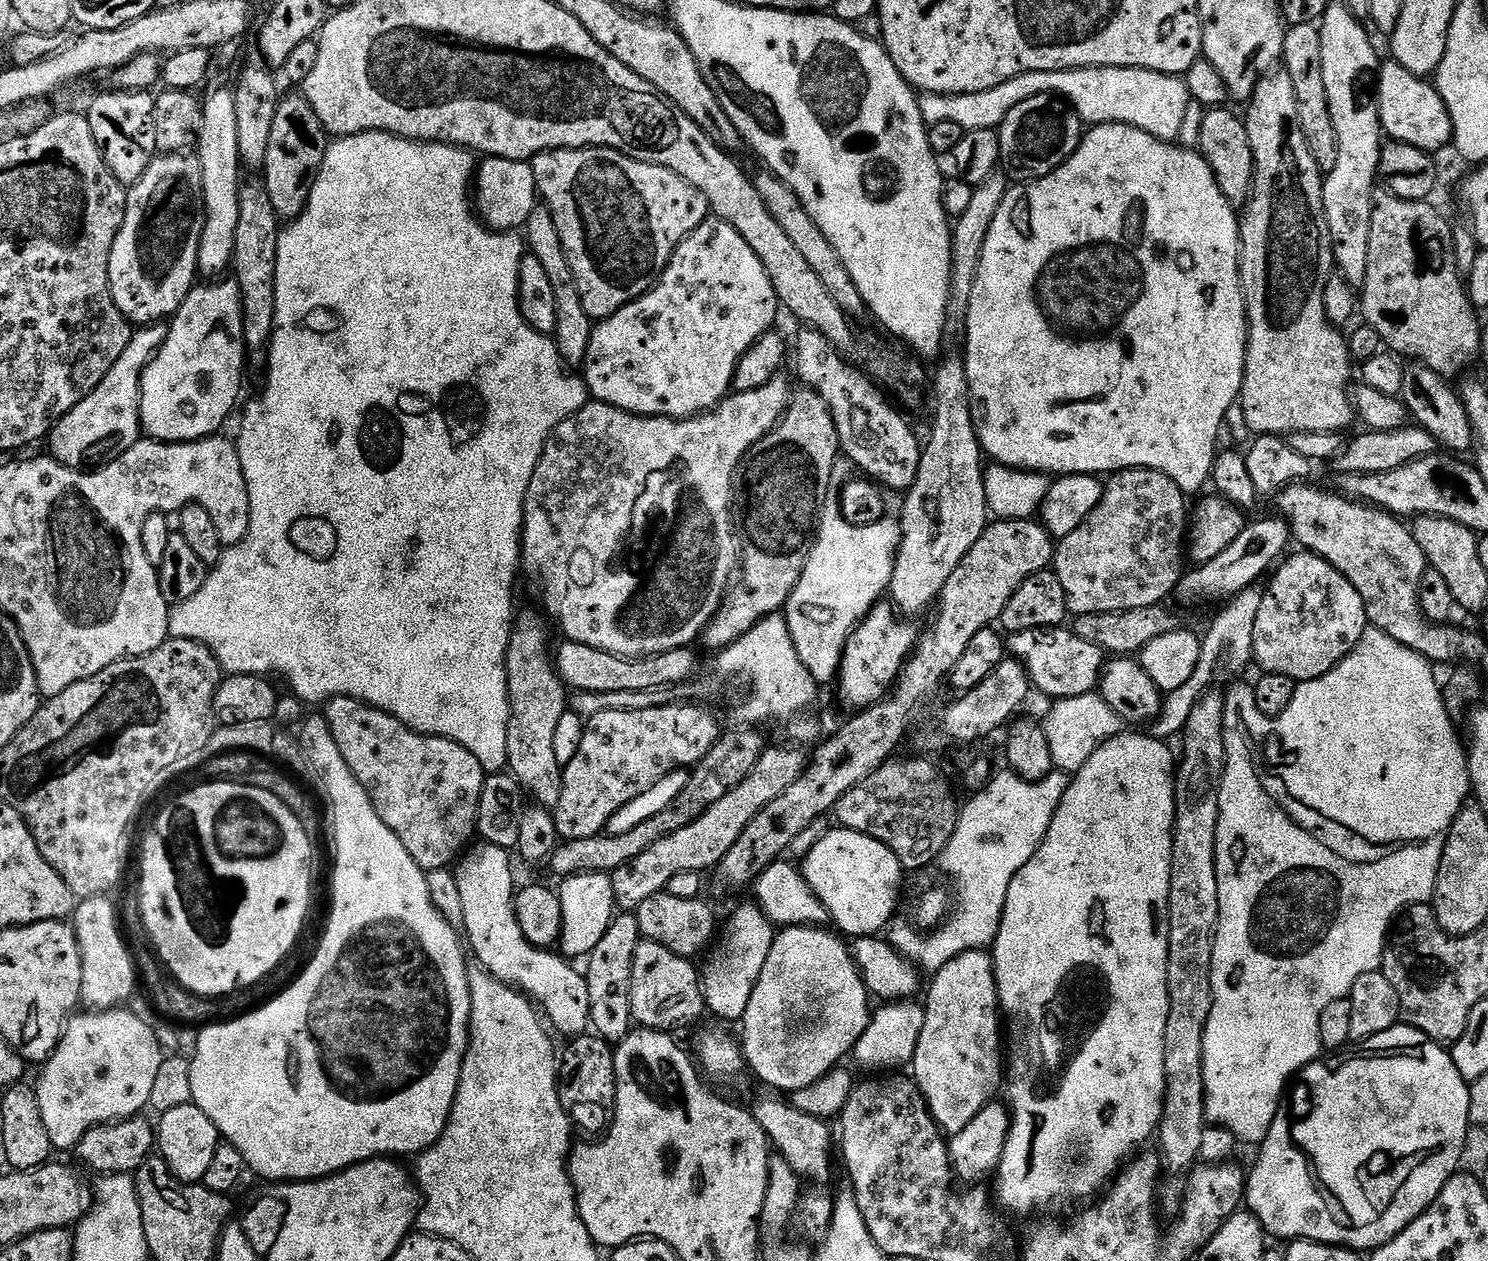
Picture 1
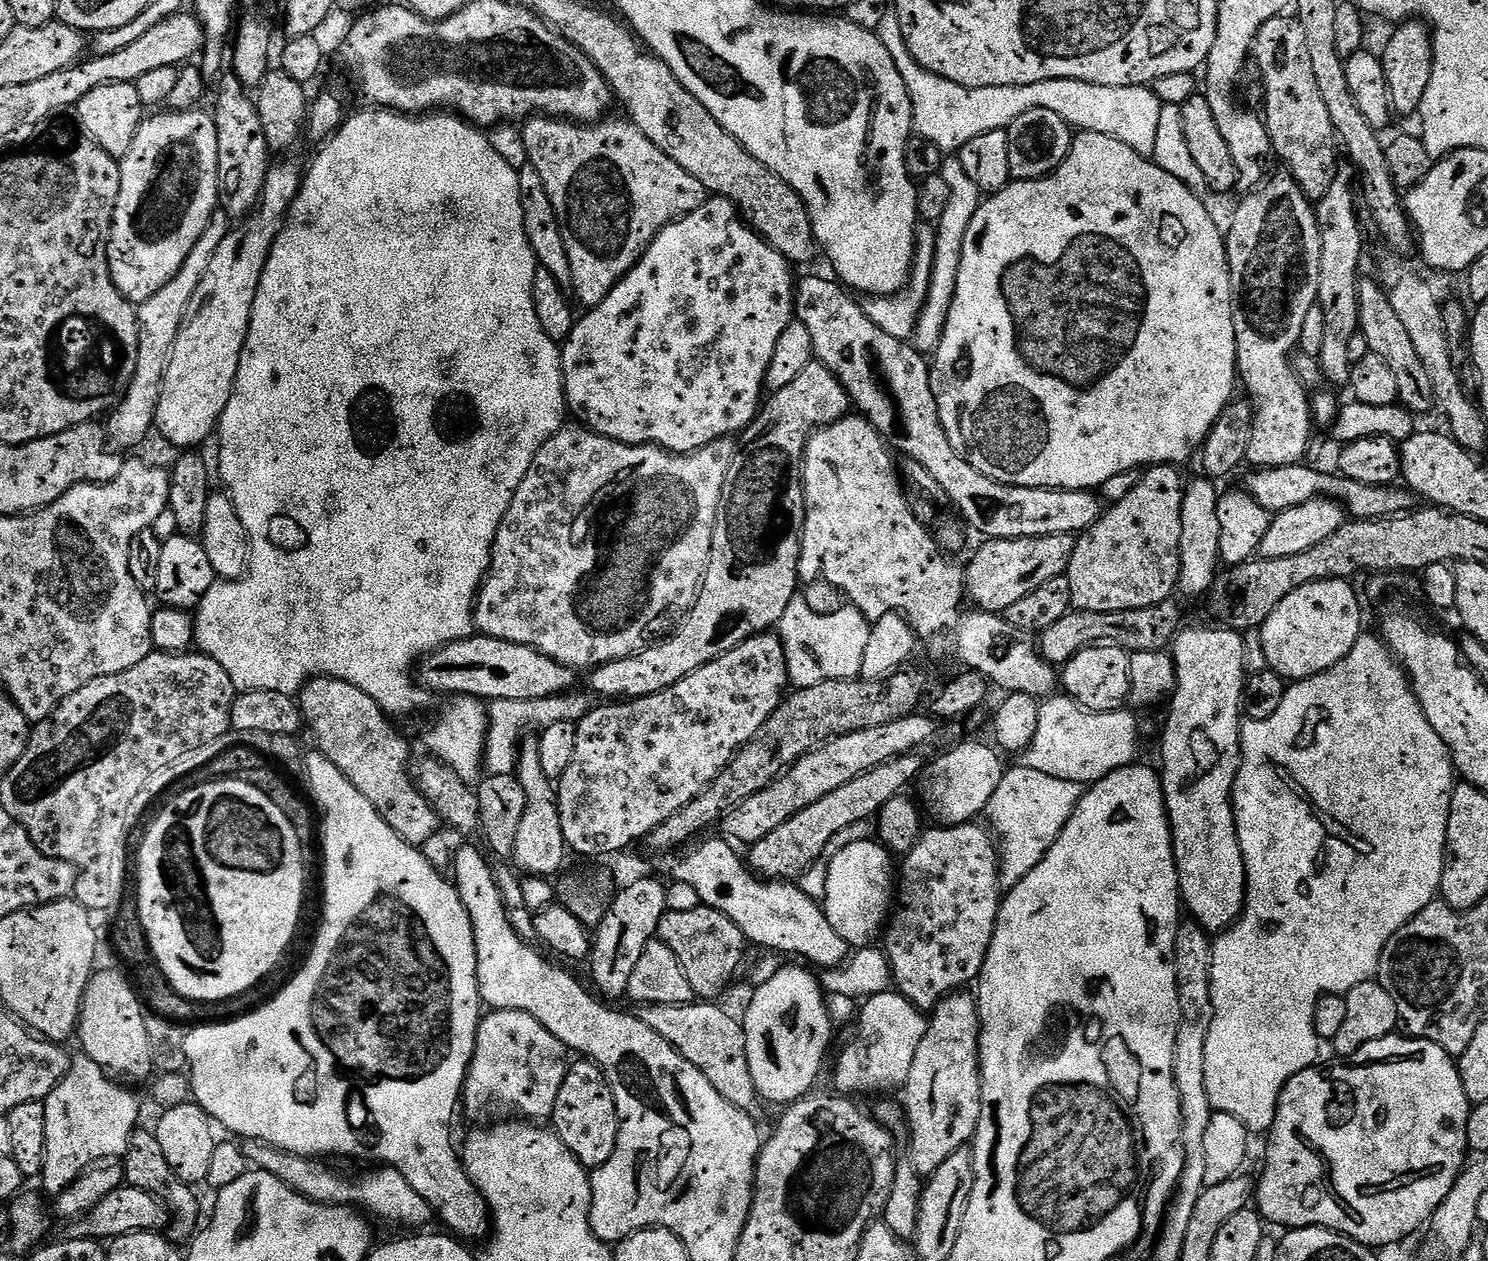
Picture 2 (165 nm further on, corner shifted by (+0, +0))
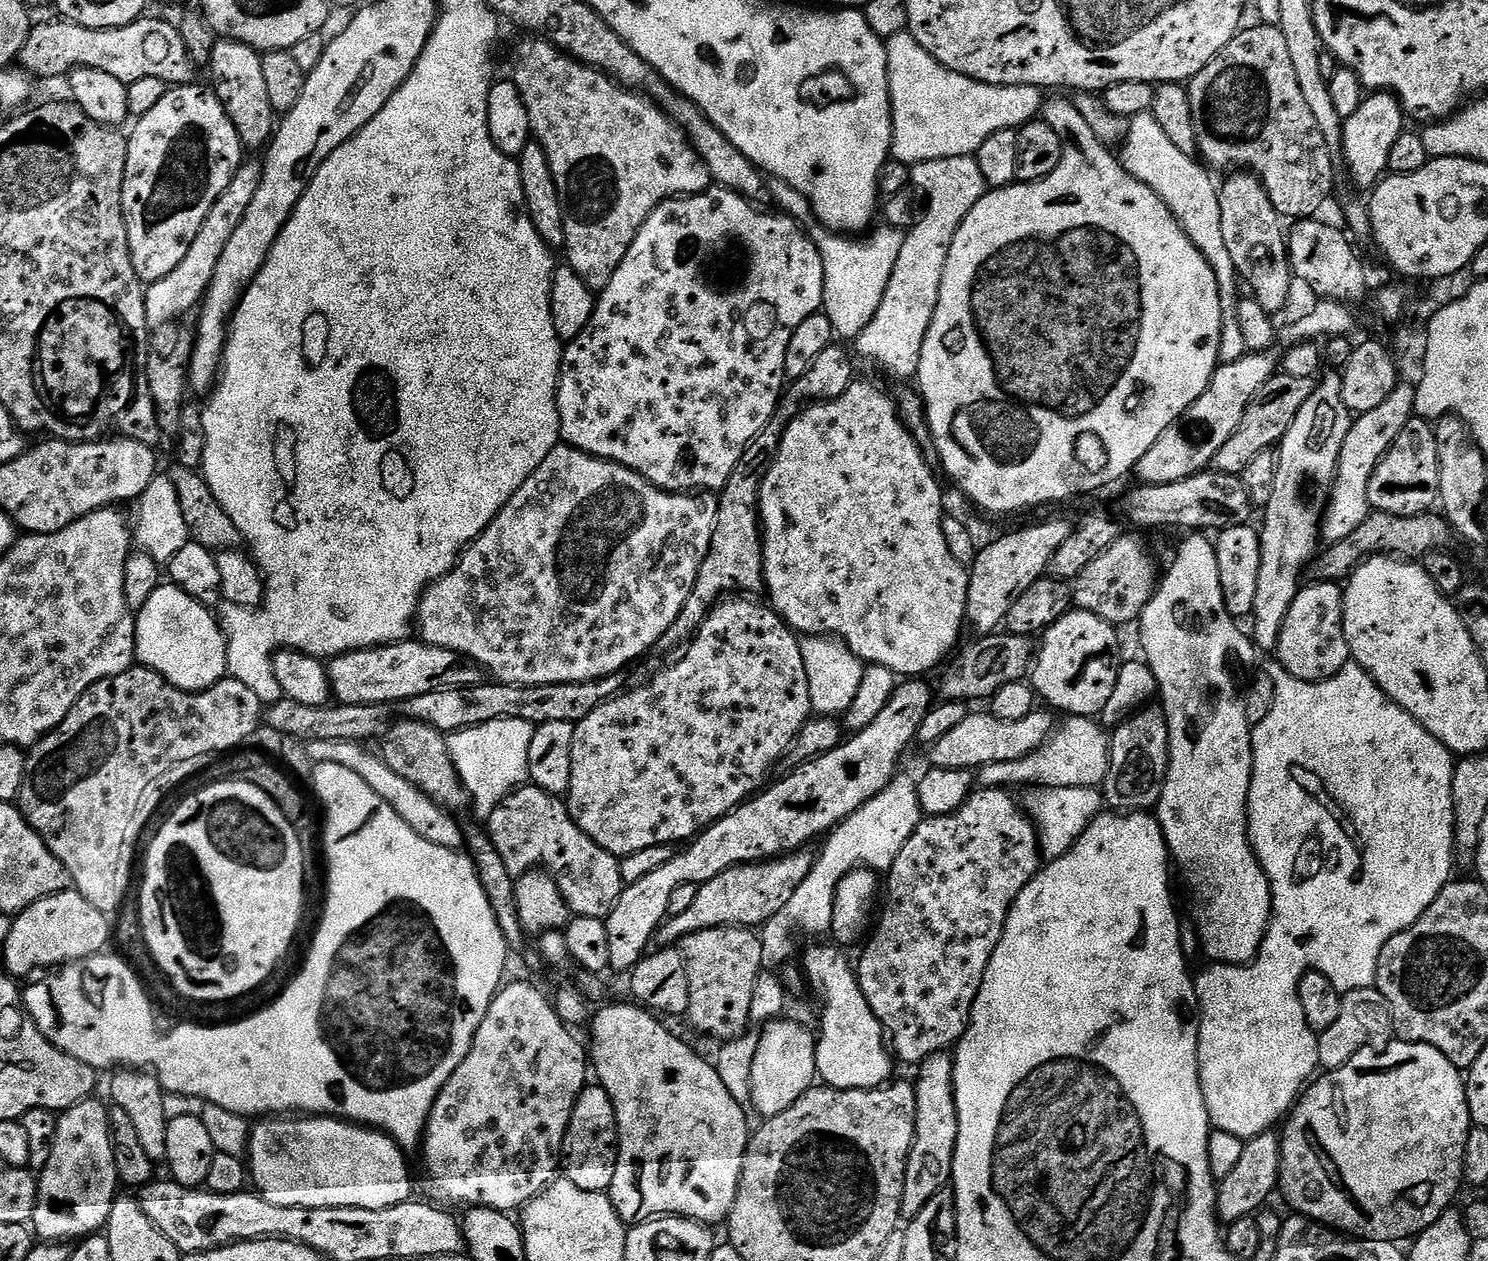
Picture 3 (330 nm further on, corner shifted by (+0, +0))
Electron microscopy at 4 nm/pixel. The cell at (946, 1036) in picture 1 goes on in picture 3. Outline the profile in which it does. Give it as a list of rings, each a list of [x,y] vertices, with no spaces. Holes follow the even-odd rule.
[[[947,1051],[935,1052],[919,1065],[914,1079],[916,1089],[916,1137],[908,1155],[906,1178],[902,1186],[900,1214],[905,1221],[915,1218],[943,1188],[949,1187],[952,1178],[954,1150],[958,1142],[958,1114],[954,1094],[954,1060]]]

